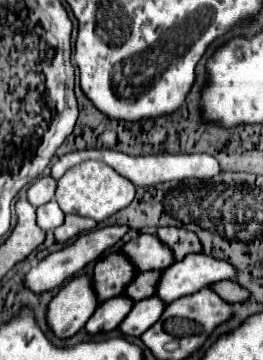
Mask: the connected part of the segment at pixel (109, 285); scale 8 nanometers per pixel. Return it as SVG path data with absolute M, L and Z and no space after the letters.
M122 252L108 254L106 258L98 260L94 266L94 288L98 300L104 302L108 298L120 296L124 288L136 278L136 274L138 270Z

